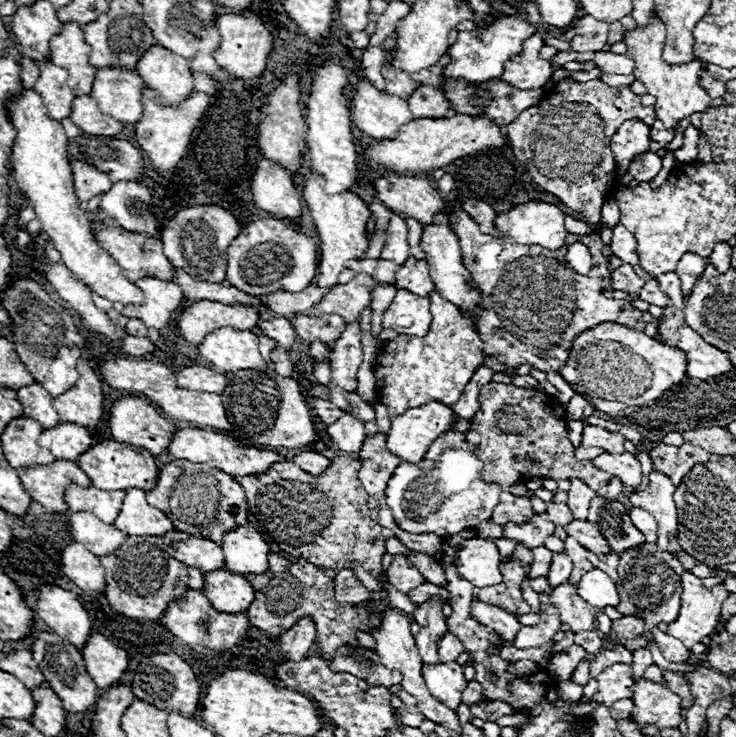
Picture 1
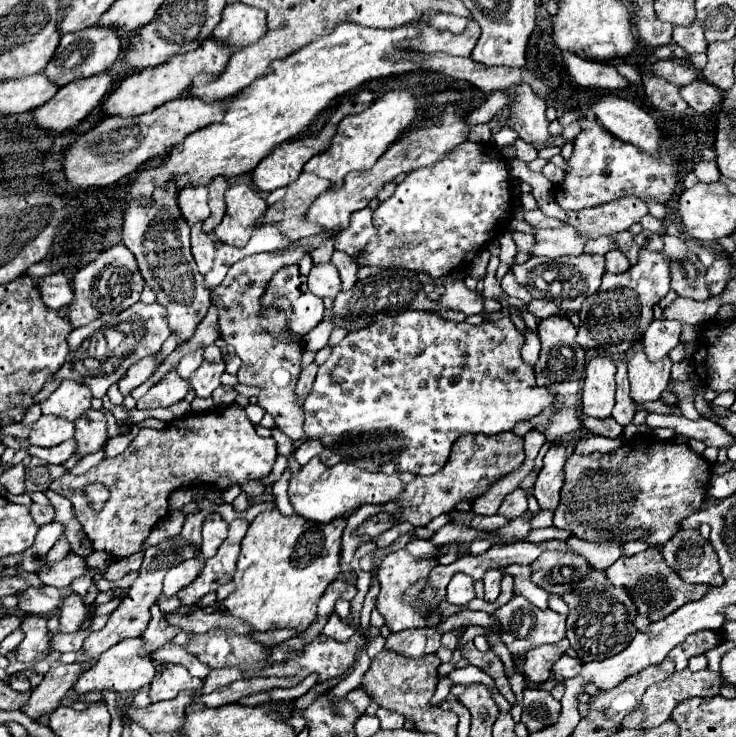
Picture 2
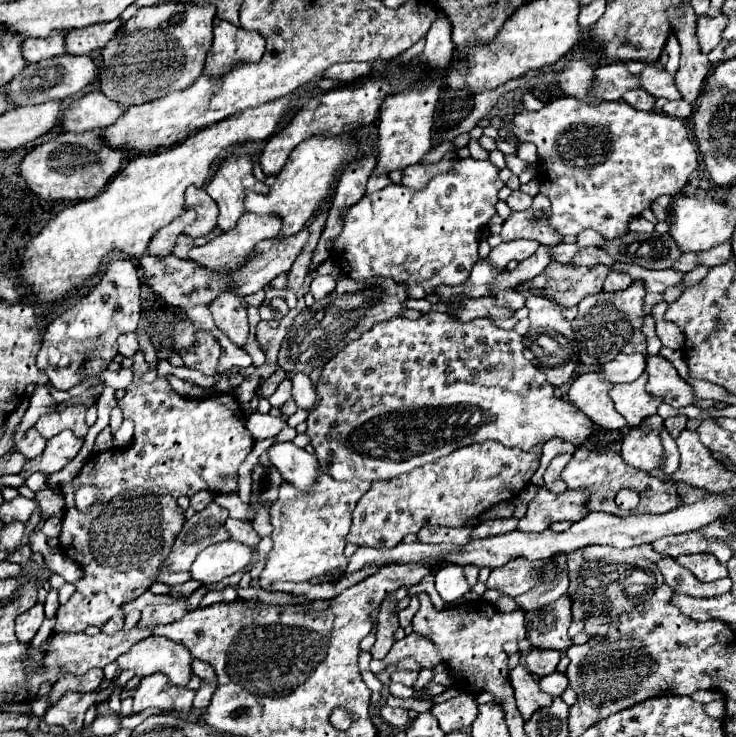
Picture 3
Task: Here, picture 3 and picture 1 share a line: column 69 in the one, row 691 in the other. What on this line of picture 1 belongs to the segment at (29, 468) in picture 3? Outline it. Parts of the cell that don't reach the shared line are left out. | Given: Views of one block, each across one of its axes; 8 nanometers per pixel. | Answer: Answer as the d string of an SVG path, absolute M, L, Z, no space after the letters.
M456 662L438 666L424 664L422 672L430 694L434 694L434 698L438 698L440 702L446 702L446 706L450 706L450 710L456 712L458 706L462 704L462 692L468 686L462 674L462 666Z

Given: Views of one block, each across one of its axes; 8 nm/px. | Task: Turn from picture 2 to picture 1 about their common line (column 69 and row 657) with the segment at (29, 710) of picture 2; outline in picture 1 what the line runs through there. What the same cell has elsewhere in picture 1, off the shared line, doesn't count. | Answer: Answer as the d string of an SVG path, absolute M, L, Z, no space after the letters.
M656 626L652 628L652 634L654 634L654 640L656 640L656 646L660 648L662 656L668 660L668 662L676 662L676 664L686 664L692 656L692 652L676 638L668 636L666 632L658 630Z

